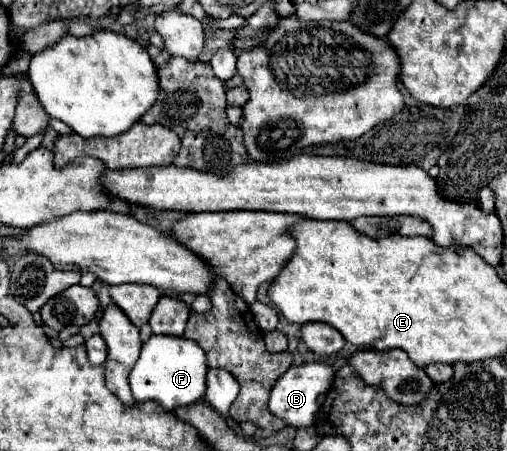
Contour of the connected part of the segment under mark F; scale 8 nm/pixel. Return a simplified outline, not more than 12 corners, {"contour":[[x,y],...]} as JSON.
{"contour":[[150,336],[130,372],[136,402],[190,406],[206,390],[204,350]]}

